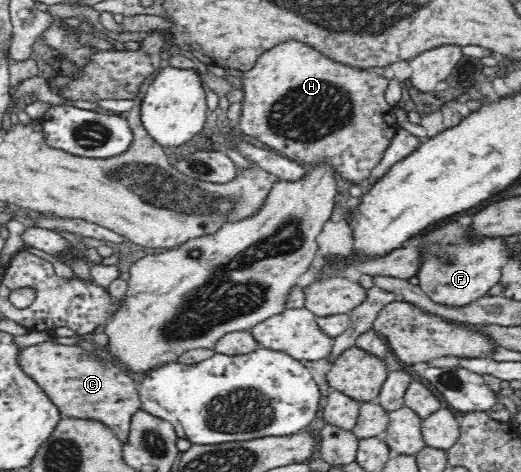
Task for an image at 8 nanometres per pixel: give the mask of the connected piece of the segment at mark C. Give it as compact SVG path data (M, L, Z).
M43 342L22 349L19 355L21 369L44 389L47 397L60 408L60 412L64 416L103 422L122 442L126 442L128 432L130 432L130 418L136 410L141 408L136 382L128 375L128 371L122 370L120 366L110 360L99 358L94 352L82 348L80 345Z

